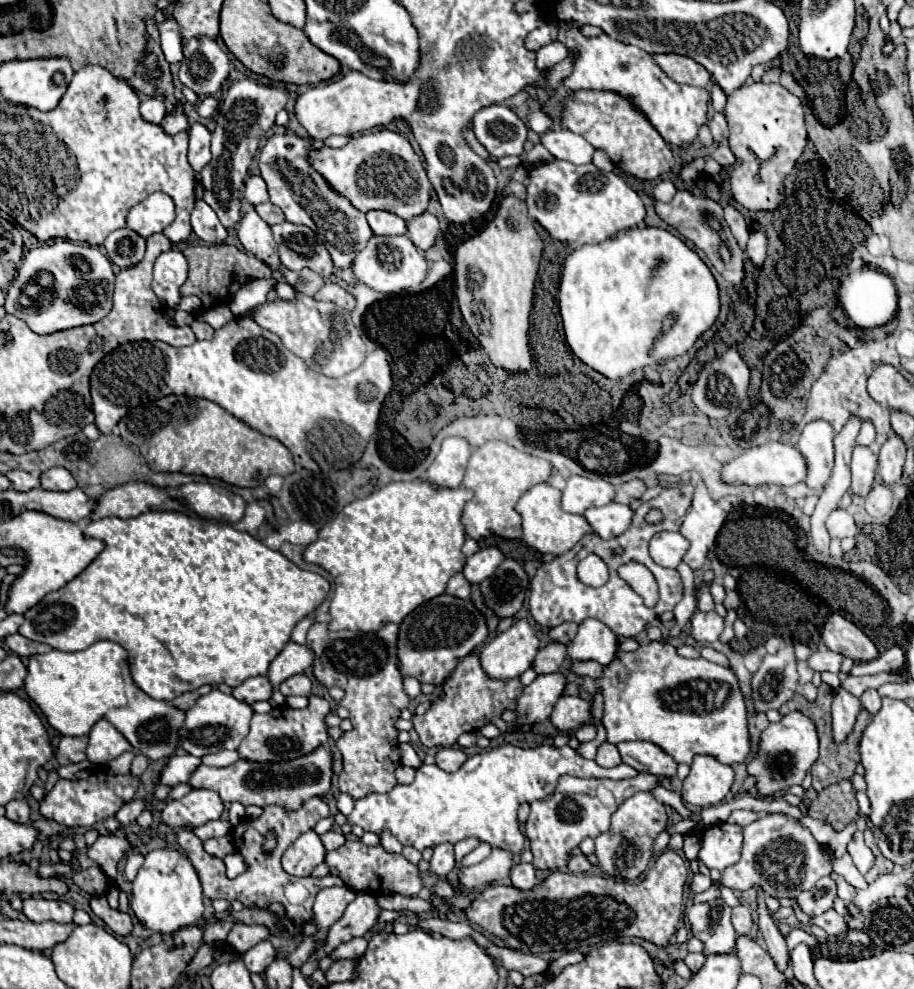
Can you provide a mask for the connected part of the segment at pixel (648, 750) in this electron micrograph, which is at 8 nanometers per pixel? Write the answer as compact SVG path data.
M620 742L618 750L622 762L638 772L650 772L664 778L676 776L676 760L652 742Z

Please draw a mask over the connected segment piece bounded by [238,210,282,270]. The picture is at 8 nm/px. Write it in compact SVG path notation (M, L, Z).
M248 210L242 216L242 220L238 224L238 238L240 238L246 252L252 252L258 260L262 260L278 270L282 268L280 260L278 260L278 248L272 238L272 230L258 216L256 210Z

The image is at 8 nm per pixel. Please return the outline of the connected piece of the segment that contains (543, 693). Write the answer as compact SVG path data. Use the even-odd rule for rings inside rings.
M562 672L538 676L530 686L524 688L522 696L518 698L518 710L504 712L502 718L510 724L516 724L518 720L540 724L552 714L552 708L556 706L556 700L564 694L564 688L566 676Z

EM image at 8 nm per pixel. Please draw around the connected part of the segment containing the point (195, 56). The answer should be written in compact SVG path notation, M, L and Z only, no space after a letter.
M198 36L184 42L184 60L180 66L180 82L198 96L216 94L228 78L230 60L216 40Z

